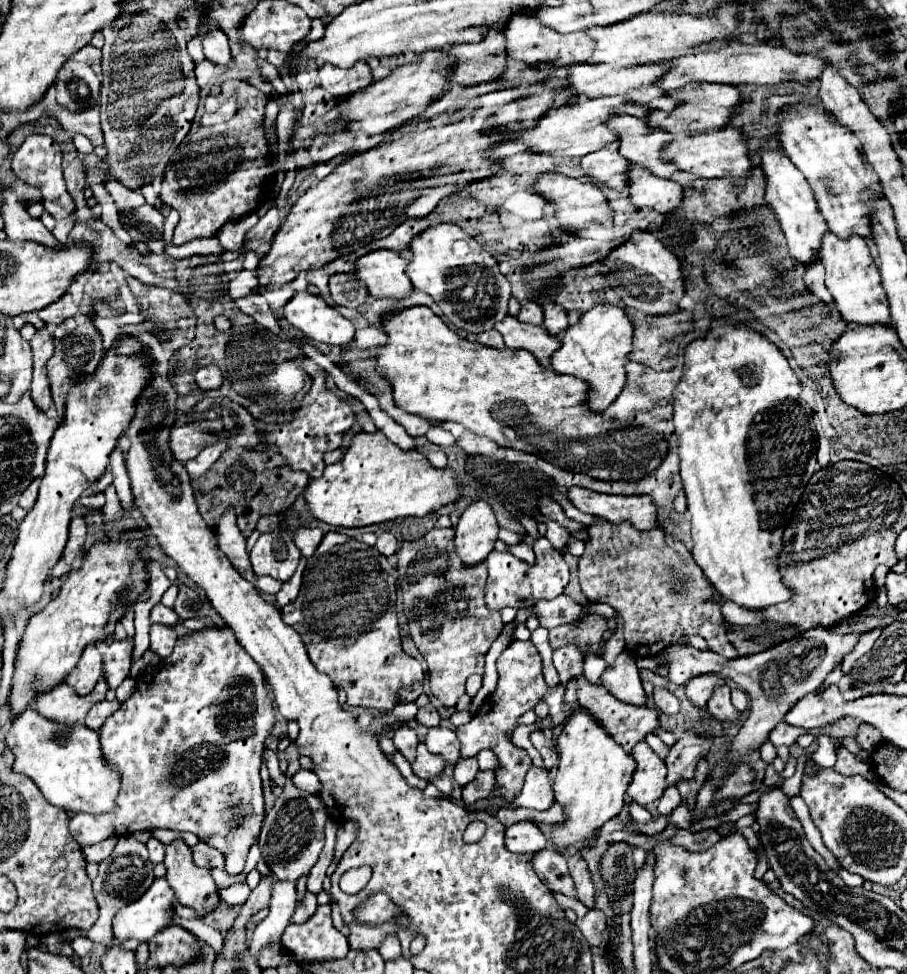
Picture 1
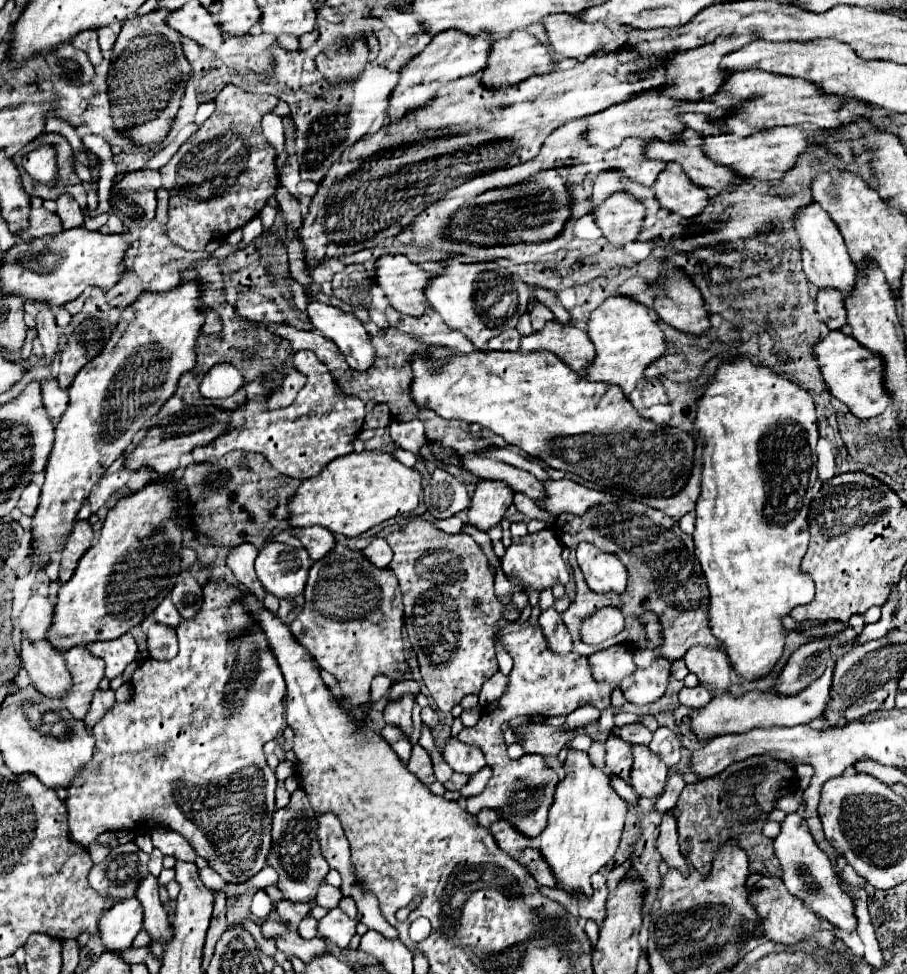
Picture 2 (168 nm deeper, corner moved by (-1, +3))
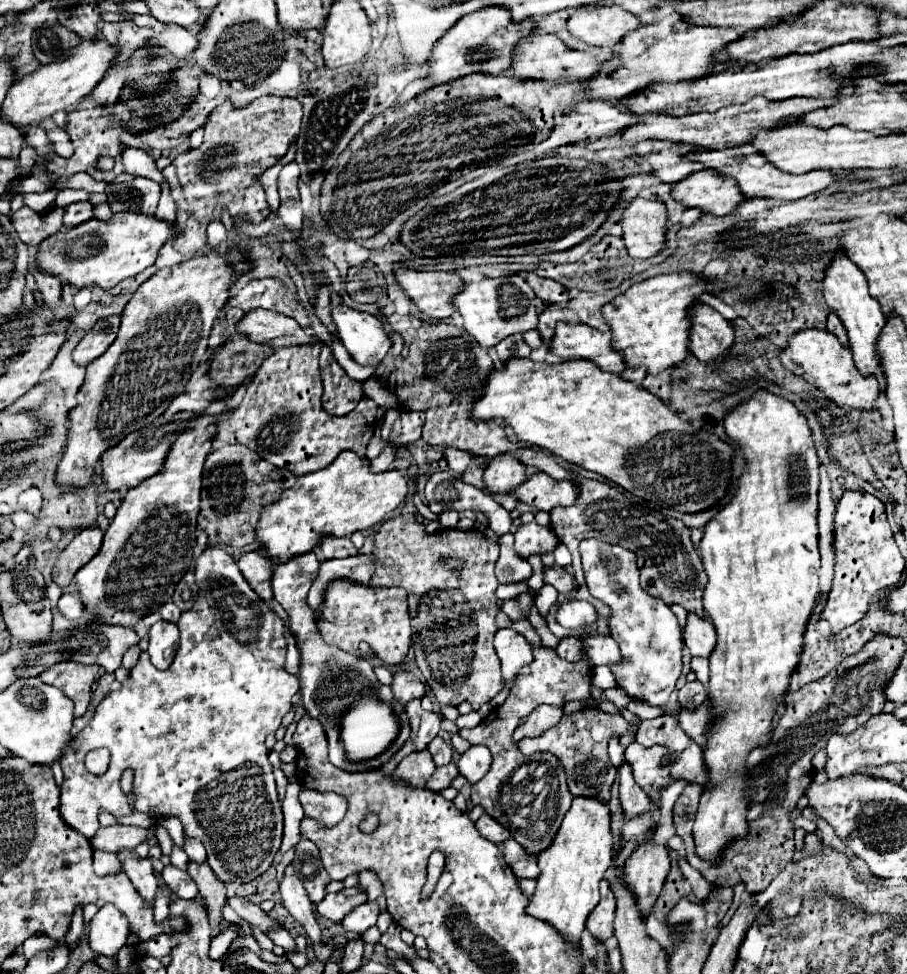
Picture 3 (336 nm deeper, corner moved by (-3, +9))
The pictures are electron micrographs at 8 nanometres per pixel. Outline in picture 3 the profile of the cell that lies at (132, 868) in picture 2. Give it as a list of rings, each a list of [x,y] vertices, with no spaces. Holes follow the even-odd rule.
[[[95,851],[93,853],[93,861],[95,861],[95,873],[97,875],[113,875],[113,873],[121,871],[121,865],[119,865],[115,853]]]

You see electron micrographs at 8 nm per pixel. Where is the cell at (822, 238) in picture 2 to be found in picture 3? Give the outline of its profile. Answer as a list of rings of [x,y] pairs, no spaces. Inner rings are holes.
[[[841,251],[835,255],[835,259],[831,261],[831,267],[825,271],[825,279],[823,279],[823,287],[825,287],[825,301],[827,305],[837,313],[837,317],[843,321],[847,335],[849,335],[849,347],[855,359],[855,367],[867,377],[873,375],[879,381],[879,391],[881,395],[885,393],[885,377],[881,371],[881,361],[877,355],[877,339],[879,333],[885,327],[885,315],[879,307],[879,303],[869,295],[867,291],[867,279],[863,275],[863,271],[859,267],[855,267],[855,263]]]

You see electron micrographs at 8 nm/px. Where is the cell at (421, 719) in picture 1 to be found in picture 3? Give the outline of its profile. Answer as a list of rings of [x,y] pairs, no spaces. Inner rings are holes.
[[[423,711],[423,717],[421,717],[421,727],[413,739],[413,751],[423,751],[429,741],[433,737],[437,737],[439,733],[439,723],[441,719],[435,715],[435,713],[429,713],[429,711]]]

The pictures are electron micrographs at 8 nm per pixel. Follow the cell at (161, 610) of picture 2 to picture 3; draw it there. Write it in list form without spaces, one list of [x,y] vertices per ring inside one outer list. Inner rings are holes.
[[[165,603],[165,605],[159,609],[159,613],[161,613],[161,617],[163,617],[165,621],[171,621],[171,623],[177,623],[177,621],[179,621],[179,615],[181,615],[181,611],[177,611],[175,603]]]

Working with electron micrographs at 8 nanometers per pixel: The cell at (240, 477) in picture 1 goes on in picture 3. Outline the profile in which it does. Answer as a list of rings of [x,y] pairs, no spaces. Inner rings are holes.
[[[225,445],[213,451],[205,461],[199,529],[209,535],[209,545],[231,545],[243,549],[255,541],[255,525],[265,505],[279,499],[285,489],[295,485],[297,477],[263,461],[255,451],[243,445]]]

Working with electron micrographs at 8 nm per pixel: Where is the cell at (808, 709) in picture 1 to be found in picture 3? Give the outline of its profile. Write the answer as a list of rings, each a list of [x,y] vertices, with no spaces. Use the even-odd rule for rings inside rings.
[[[703,703],[701,707],[697,707],[697,709],[693,709],[693,711],[689,711],[689,709],[681,709],[679,713],[677,713],[677,721],[679,721],[679,725],[681,725],[681,729],[697,743],[697,745],[705,745],[705,735],[703,735],[703,731],[705,731],[705,727],[709,725],[709,703]]]

